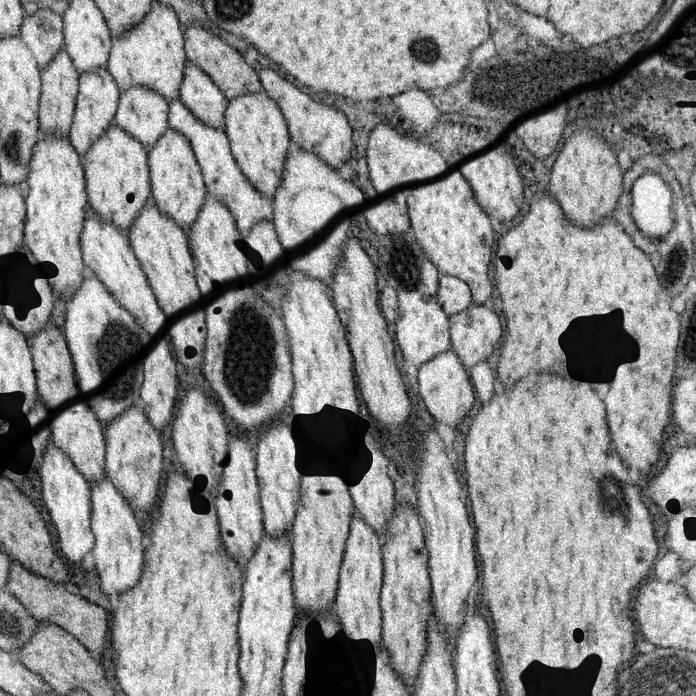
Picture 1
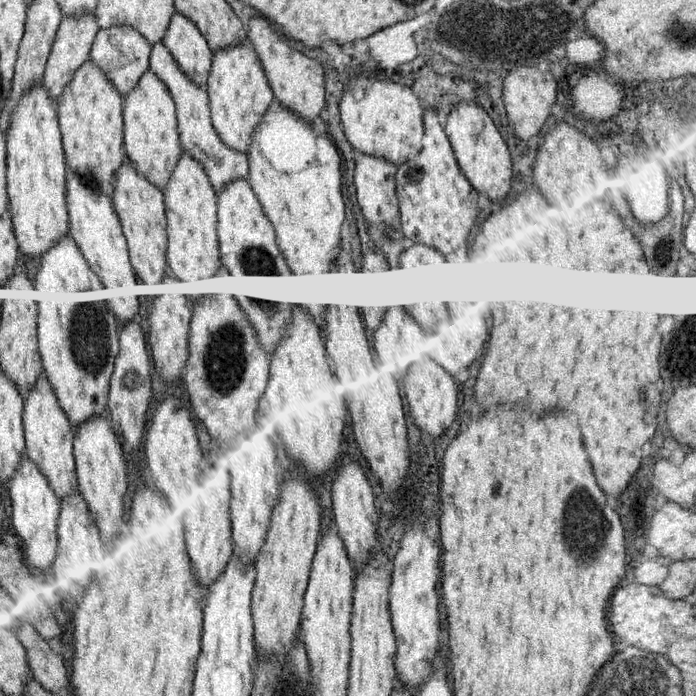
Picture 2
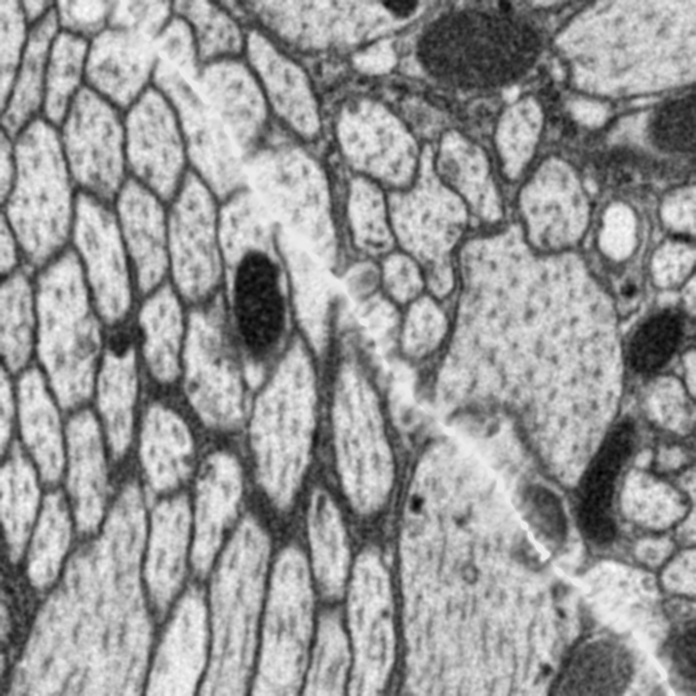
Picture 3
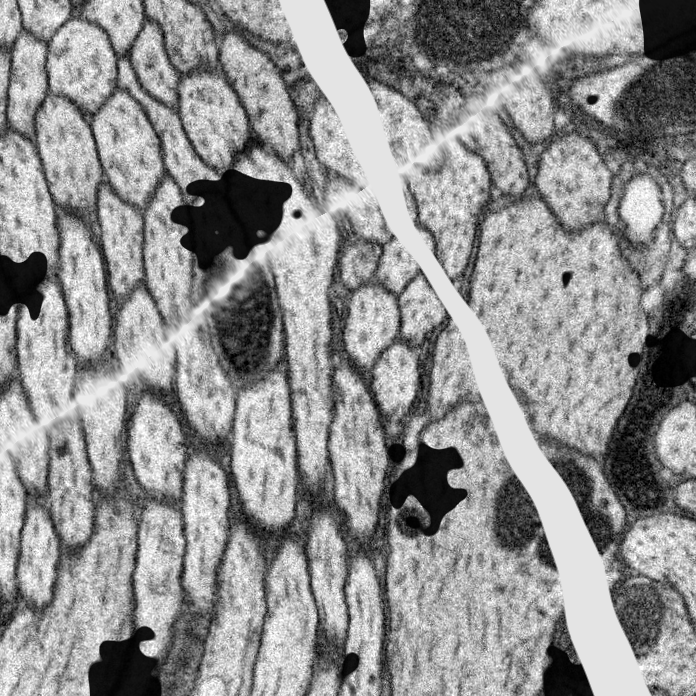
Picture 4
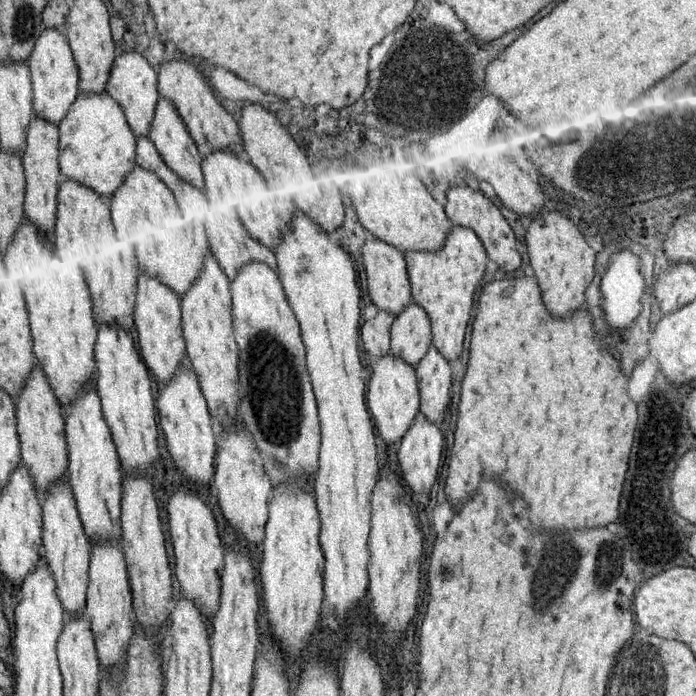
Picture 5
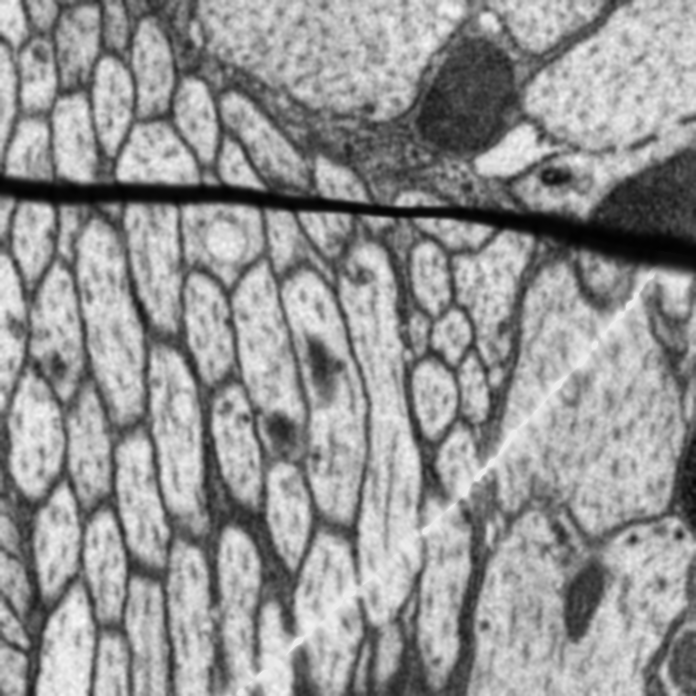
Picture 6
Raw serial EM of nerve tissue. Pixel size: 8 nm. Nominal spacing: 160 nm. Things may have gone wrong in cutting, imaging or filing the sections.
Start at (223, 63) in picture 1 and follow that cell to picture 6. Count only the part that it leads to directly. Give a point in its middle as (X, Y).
(275, 159)

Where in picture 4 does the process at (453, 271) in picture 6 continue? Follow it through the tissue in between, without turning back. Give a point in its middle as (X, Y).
(447, 203)

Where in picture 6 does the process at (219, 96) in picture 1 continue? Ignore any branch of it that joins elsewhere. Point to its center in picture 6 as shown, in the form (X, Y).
(240, 179)

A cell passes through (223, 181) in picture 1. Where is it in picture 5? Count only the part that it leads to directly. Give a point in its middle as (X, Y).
(232, 247)

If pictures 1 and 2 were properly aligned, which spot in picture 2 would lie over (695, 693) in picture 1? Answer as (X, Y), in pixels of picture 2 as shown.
(651, 694)

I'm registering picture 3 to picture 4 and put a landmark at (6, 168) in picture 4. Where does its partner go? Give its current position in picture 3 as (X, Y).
(34, 190)

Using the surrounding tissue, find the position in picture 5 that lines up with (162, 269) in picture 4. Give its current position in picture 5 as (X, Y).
(199, 320)

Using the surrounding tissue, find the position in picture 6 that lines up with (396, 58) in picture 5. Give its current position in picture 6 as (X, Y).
(457, 66)

